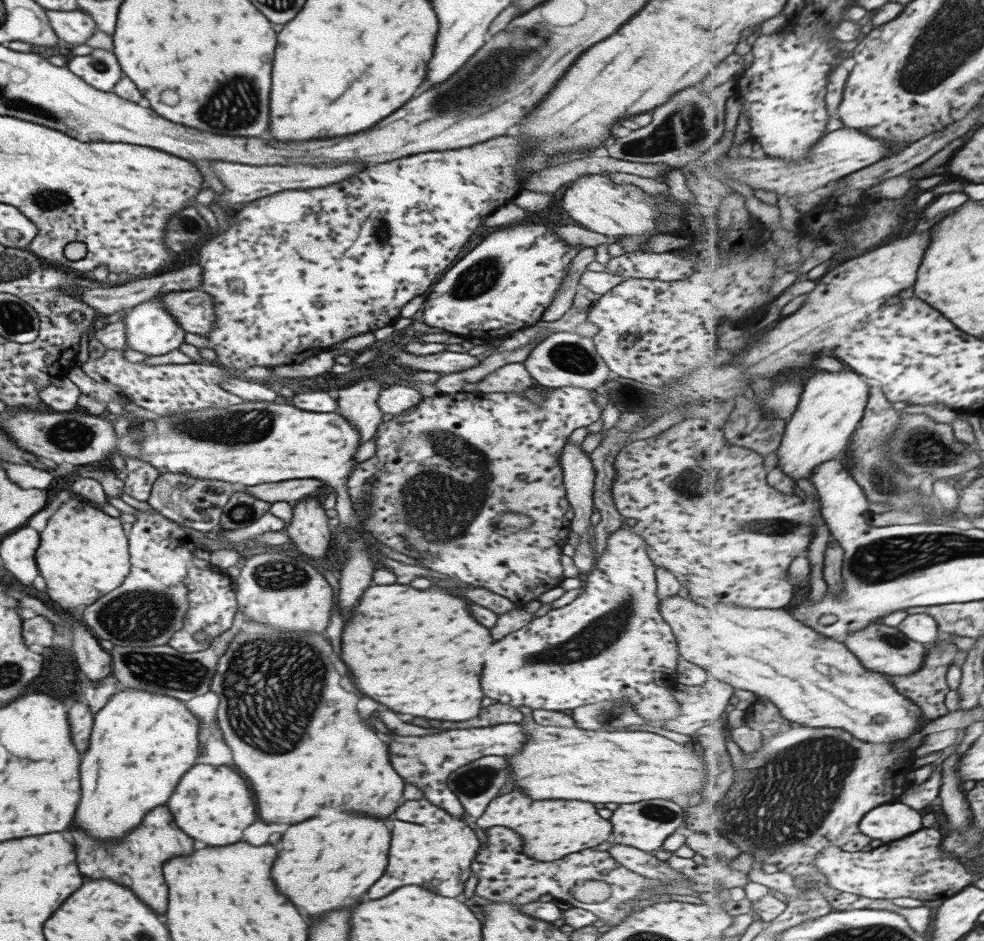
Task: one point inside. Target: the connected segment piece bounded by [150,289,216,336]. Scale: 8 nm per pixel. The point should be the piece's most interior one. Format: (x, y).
(193, 310)

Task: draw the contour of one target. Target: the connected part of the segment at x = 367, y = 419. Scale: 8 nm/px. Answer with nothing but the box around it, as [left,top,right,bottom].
[335,379,384,444]

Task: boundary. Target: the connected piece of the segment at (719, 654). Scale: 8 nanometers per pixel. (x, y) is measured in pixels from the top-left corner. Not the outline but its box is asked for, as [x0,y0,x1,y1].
[658,593,922,744]

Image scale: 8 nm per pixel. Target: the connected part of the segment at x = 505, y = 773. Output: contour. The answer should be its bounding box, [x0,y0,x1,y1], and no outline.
[445,756,509,818]

